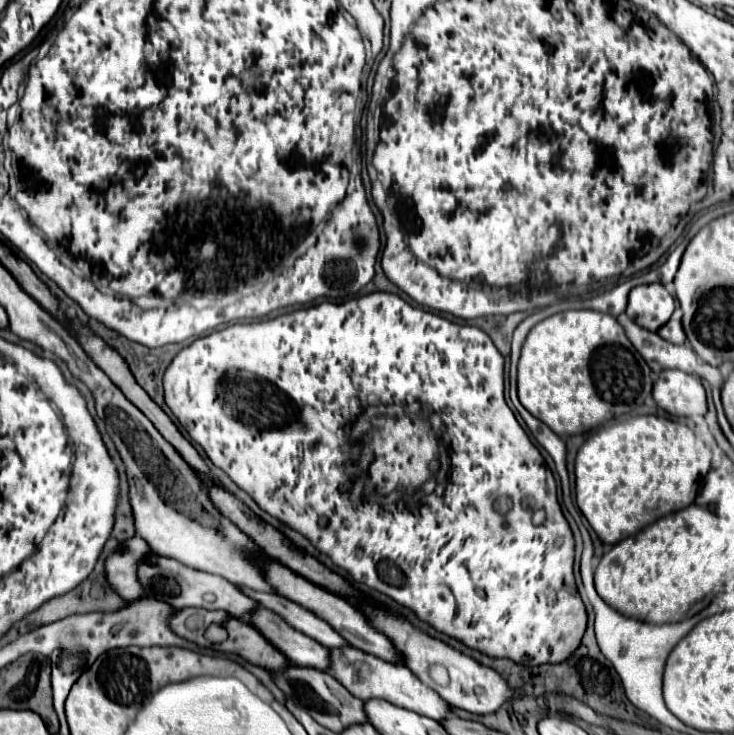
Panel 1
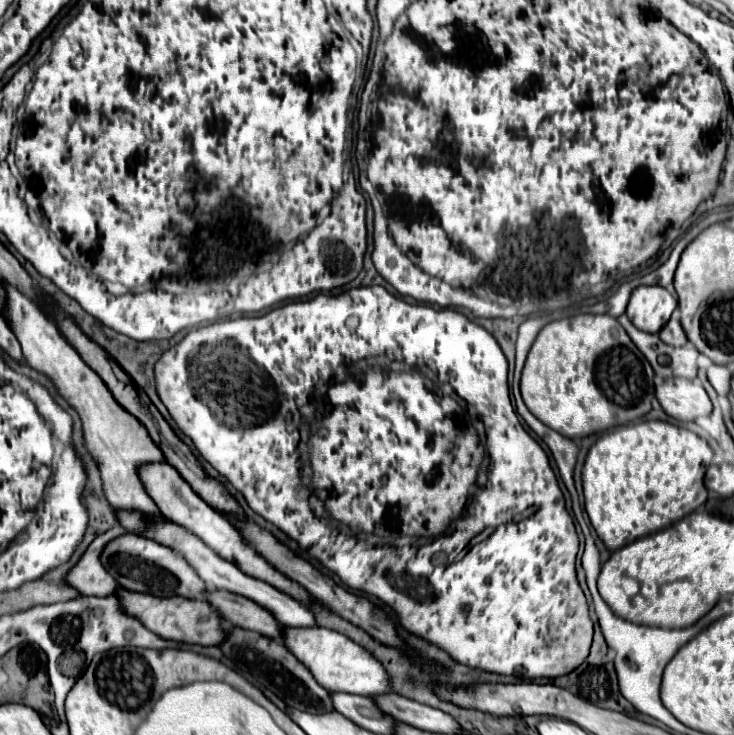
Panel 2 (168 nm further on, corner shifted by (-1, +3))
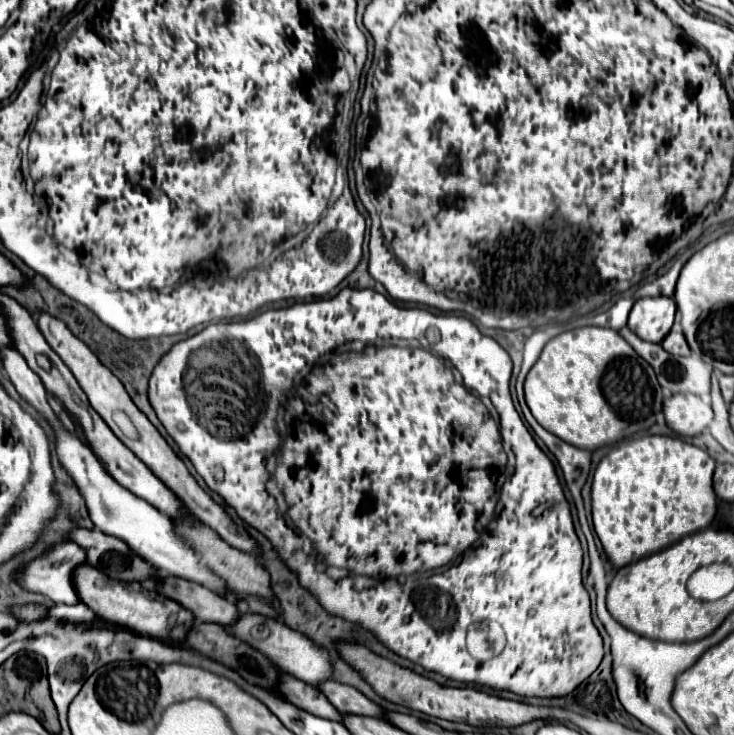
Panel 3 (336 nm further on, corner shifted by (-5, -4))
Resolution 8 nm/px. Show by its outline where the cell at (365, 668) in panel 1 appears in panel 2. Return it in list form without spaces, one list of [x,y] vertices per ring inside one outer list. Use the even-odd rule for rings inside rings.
[[[312,626],[312,628],[284,628],[284,646],[312,672],[320,686],[330,692],[348,692],[360,696],[376,696],[390,692],[390,680],[384,666],[372,658],[364,648],[354,644],[340,632]]]

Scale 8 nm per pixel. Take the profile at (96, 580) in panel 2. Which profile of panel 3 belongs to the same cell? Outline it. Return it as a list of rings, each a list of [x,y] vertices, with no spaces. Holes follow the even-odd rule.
[[[58,543],[46,557],[32,561],[22,573],[24,587],[50,597],[54,603],[76,605],[80,597],[74,587],[74,571],[86,563],[86,551],[76,543]]]

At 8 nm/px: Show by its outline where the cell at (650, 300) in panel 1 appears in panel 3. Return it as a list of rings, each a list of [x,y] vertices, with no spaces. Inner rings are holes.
[[[644,297],[638,299],[630,311],[628,327],[640,335],[640,339],[648,339],[650,343],[660,343],[676,315],[676,303],[670,297]]]

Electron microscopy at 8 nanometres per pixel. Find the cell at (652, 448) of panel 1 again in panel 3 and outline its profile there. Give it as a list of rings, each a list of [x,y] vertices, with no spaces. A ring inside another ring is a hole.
[[[640,435],[612,447],[598,463],[592,479],[592,523],[612,565],[624,567],[680,541],[688,533],[708,527],[716,513],[716,495],[712,491],[714,465],[706,451],[678,437]]]

